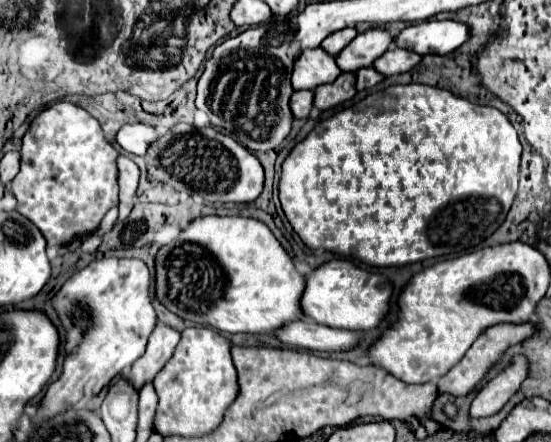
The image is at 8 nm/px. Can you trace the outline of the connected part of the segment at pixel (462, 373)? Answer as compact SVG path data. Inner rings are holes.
M531 321L521 323L521 325L517 325L517 323L497 323L497 325L491 325L485 333L481 333L481 337L477 337L477 341L473 343L471 351L467 351L465 357L457 365L453 365L453 369L449 369L449 373L445 373L437 381L437 391L439 393L457 395L457 397L459 395L469 395L477 387L477 383L487 377L489 369L503 357L503 353L509 347L513 347L513 345L529 339L533 333L535 333L535 323L531 323ZM485 367L489 367L489 369L485 369Z

